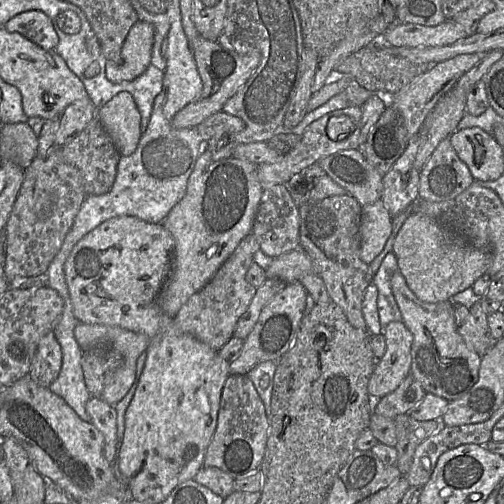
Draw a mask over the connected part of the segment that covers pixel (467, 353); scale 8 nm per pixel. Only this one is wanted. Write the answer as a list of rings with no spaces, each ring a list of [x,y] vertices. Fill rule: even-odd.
[[[399,270],[395,271],[391,277],[391,288],[400,309],[402,321],[413,334],[410,375],[421,384],[427,394],[433,394],[448,401],[459,399],[476,383],[483,356],[471,350],[459,334],[455,321],[454,304],[451,301],[429,303],[420,300],[408,287]]]

